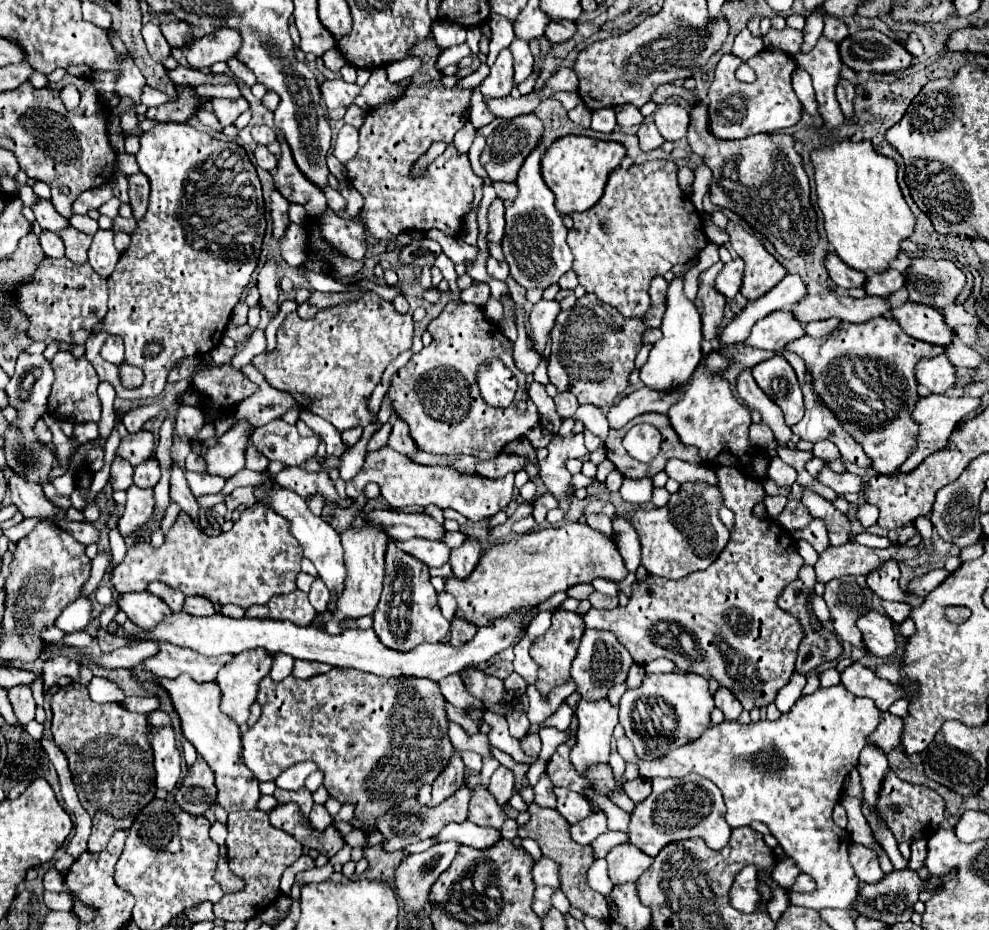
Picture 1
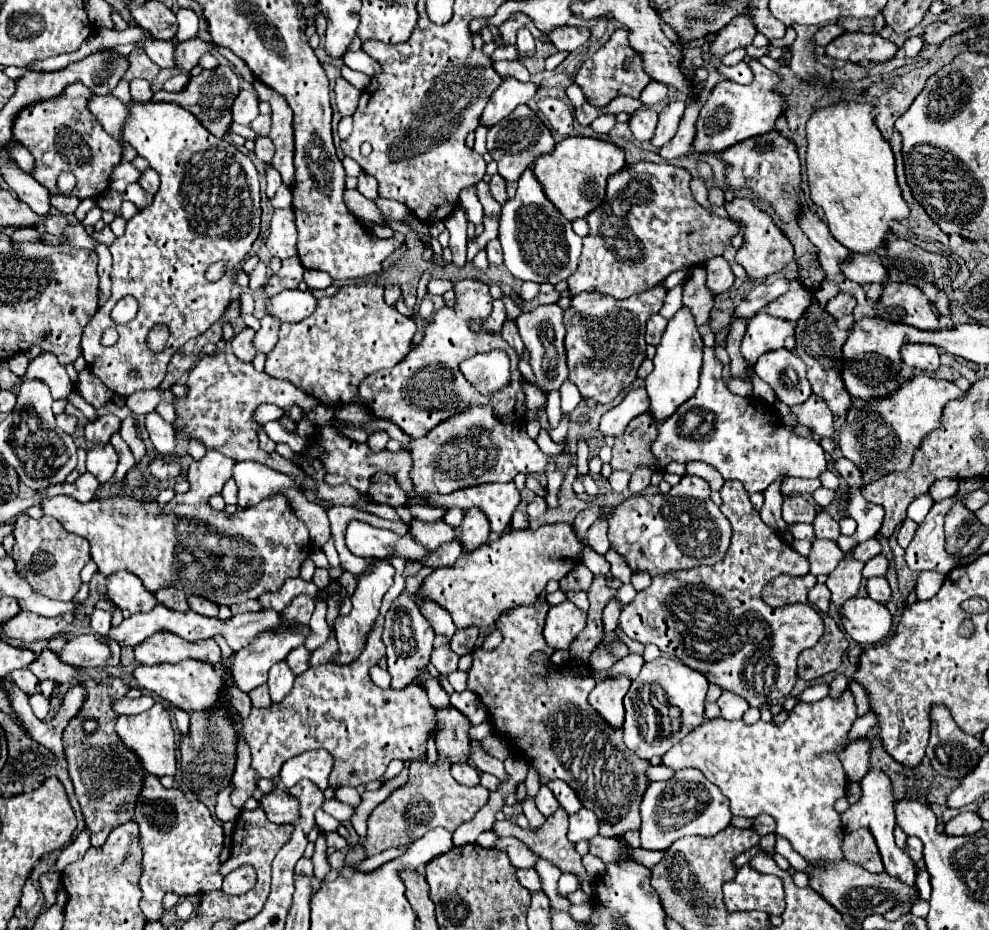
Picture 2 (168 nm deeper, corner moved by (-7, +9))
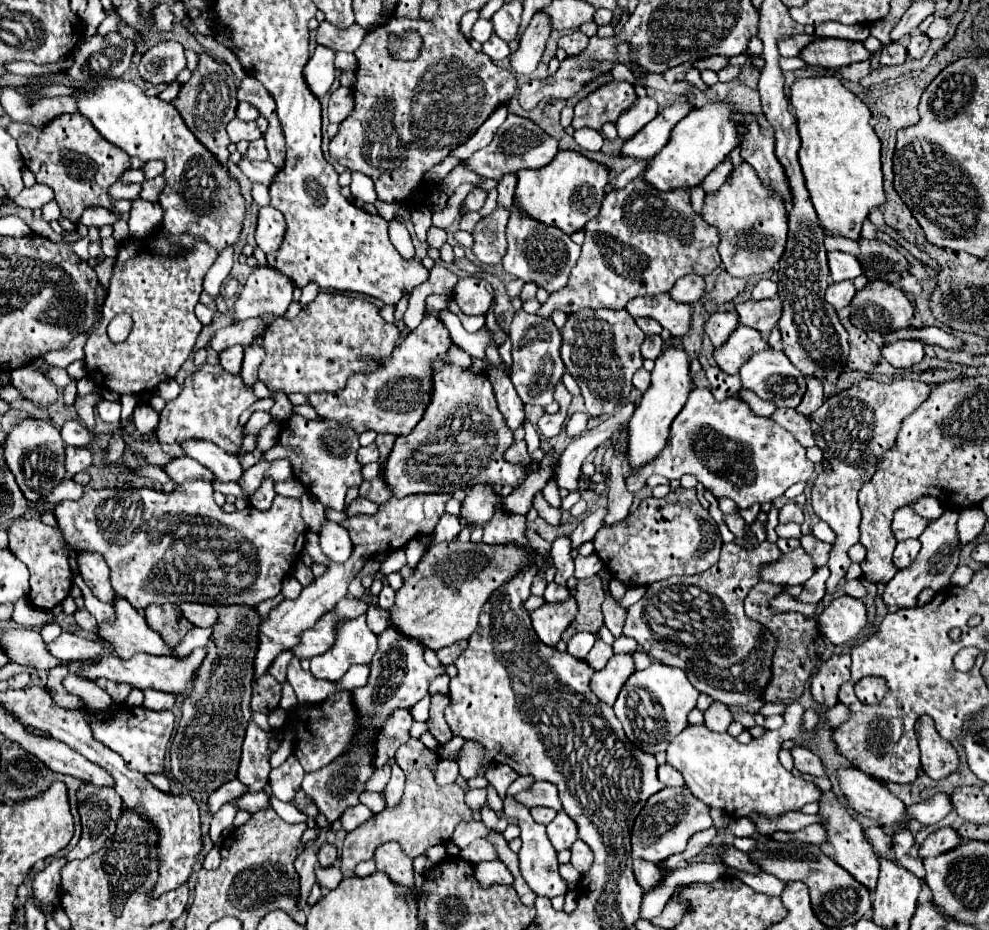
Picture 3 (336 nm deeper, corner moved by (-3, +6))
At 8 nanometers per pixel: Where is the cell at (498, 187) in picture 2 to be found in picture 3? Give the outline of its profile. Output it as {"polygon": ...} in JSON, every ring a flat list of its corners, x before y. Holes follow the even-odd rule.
{"polygon":[[473,186,473,190,465,198,465,206,467,206,467,210,481,210,485,200,487,200,487,190]]}

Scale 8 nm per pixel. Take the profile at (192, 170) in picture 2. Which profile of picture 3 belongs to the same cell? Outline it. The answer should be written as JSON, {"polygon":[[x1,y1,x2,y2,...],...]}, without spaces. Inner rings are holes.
{"polygon":[[109,80,103,82,103,86,95,90,85,90,83,96,77,96,79,112,91,120,91,124,99,130,99,134,109,140,111,144,125,150,129,156,137,156,143,162,149,160,161,160,165,162,165,188,159,194,159,204,163,208,163,220,159,224,159,232,153,232,151,236,137,240,127,238,119,242,117,246,117,258,109,282,109,290,103,304,103,324,99,330,95,330,87,344,85,344,85,368,87,376,93,378,93,382,101,390,111,390,119,396,133,394,143,396,149,392,155,392,155,388,175,378,181,364,191,354,195,340,203,328,203,324,197,320,193,308,201,298,201,282,211,264,217,260,221,250,235,248,239,242,239,234,243,230,243,218,245,218,245,198,241,196,239,182,233,178,229,168,225,168,187,128,181,114,169,104,159,98,149,98,145,92,123,80],[189,234,193,236,193,248,185,248,179,244,171,244,167,236,181,236],[117,314,129,314,133,320,133,328,125,342,111,342,107,336,107,326]]}

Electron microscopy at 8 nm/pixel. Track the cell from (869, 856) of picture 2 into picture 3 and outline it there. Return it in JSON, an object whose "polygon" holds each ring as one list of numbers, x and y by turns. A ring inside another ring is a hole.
{"polygon":[[833,790,825,792,825,798,821,798,821,810,819,816,823,816,827,820,827,834,829,834,829,842,833,846,833,860,839,862,839,866,843,866,857,882,863,882,871,892,875,890,877,884,877,876,879,876,879,862,877,862,877,854,873,850,873,846,869,844,861,824,849,814,847,806,837,798,837,794]]}

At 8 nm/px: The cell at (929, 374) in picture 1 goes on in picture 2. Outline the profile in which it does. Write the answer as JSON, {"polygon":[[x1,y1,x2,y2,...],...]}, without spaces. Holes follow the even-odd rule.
{"polygon":[[907,345,901,349,901,359,921,371,935,371,939,367,939,349,933,345]]}

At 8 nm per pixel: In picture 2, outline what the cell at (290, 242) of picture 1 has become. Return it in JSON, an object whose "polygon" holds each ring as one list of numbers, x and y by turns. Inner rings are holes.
{"polygon":[[275,209,271,227,269,227,269,237,267,237,267,249,271,255,279,259,295,257,297,255,297,229,295,229,295,219,291,209]]}

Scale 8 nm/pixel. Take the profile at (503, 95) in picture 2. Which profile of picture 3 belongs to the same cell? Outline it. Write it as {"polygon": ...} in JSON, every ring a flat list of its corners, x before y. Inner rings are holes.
{"polygon":[[507,104,497,106,497,108,493,110,493,114,483,122,483,126,481,126,465,144,461,144,461,146,457,146,457,148,453,150,453,156,461,158,461,160,467,160,467,158,471,158,473,152,485,148,485,146,493,140,497,128,505,122,507,114,509,114,509,112,507,112]]}

